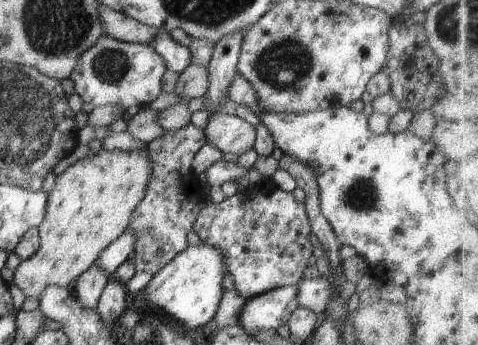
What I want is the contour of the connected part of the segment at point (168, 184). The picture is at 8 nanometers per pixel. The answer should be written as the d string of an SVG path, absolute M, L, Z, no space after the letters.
M189 122L178 130L165 130L160 138L150 141L147 151L152 161L152 172L145 197L134 209L126 231L135 236L132 257L137 272L157 273L177 254L189 247L187 234L192 231L199 210L208 201L200 177L192 168L193 156L207 144L204 131Z

